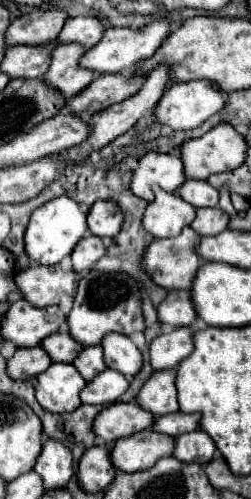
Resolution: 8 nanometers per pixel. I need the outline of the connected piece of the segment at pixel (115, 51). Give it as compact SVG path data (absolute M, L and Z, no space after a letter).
M157 19L141 29L129 29L129 27L109 27L105 31L105 37L93 47L89 49L83 59L81 59L81 67L87 67L87 69L93 69L101 75L105 73L131 73L135 71L137 67L141 67L149 57L155 55L155 51L163 45L163 41L169 37L169 33L173 31L171 27L171 21L169 19Z

